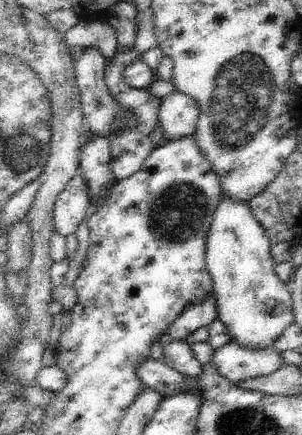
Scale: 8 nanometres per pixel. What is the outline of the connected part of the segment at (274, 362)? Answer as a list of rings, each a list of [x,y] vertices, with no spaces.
[[[232,340],[216,350],[213,363],[232,383],[271,376],[285,364],[275,349],[250,349]]]

